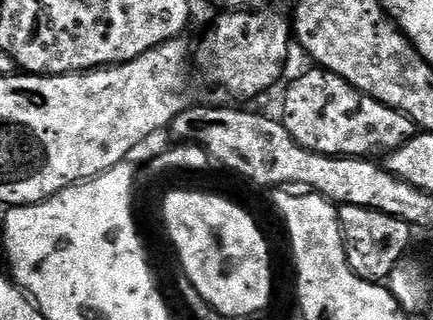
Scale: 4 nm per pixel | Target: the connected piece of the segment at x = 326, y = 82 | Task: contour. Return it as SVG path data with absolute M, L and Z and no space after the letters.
M313 70L292 80L282 99L280 122L301 147L312 153L365 159L395 151L414 138L414 122L404 113L360 93L344 77L331 71Z

